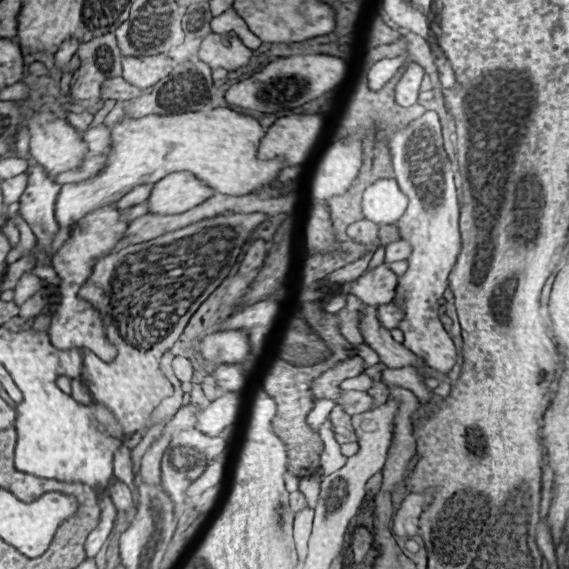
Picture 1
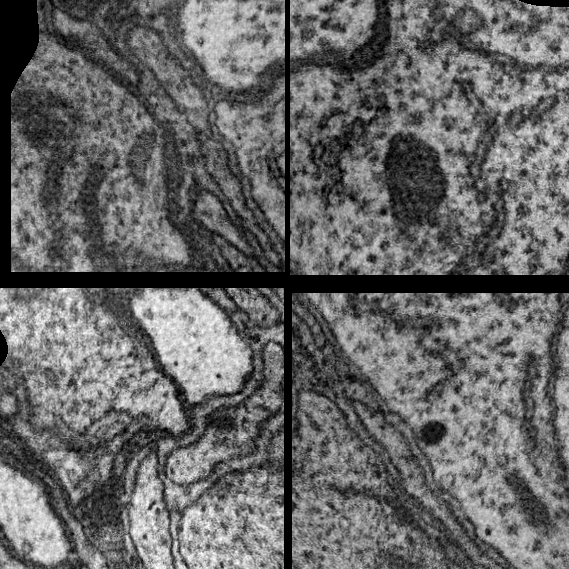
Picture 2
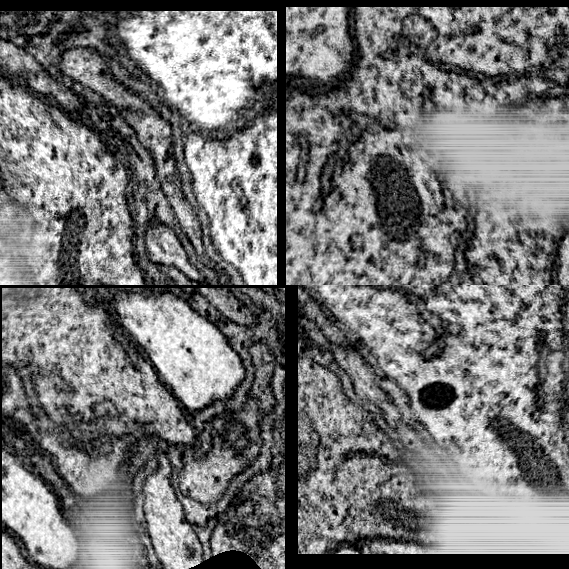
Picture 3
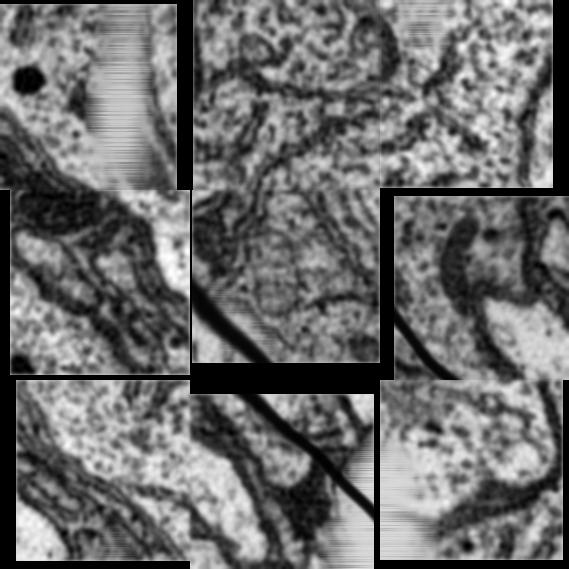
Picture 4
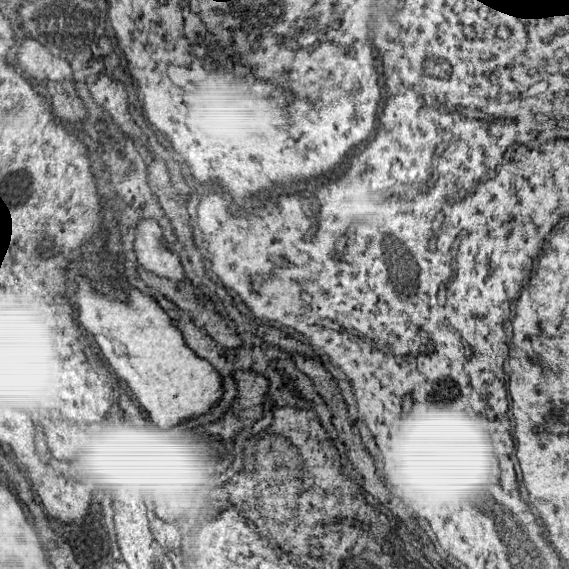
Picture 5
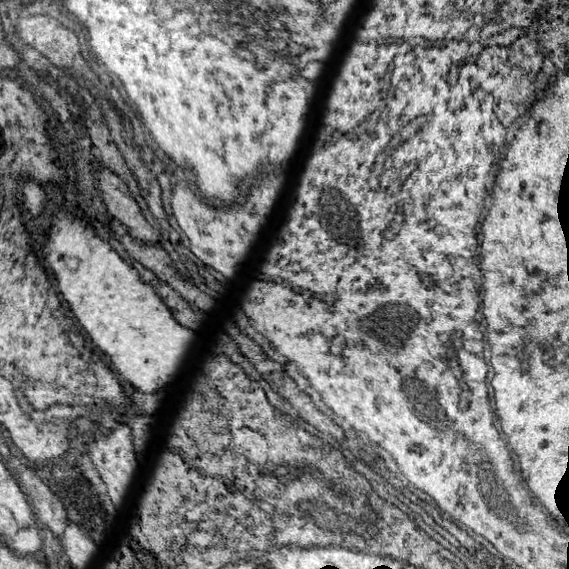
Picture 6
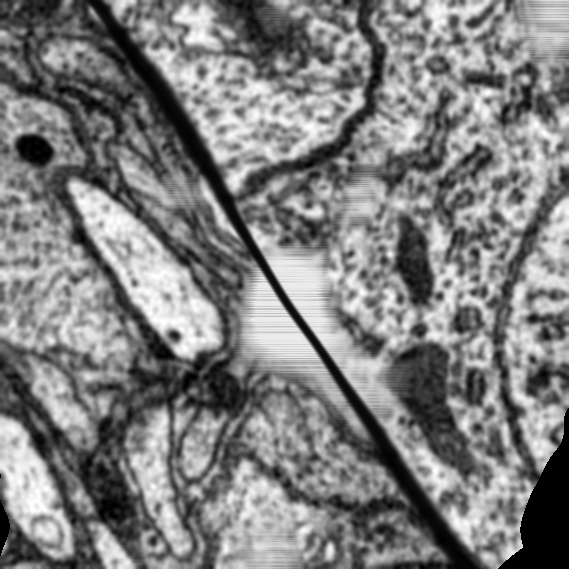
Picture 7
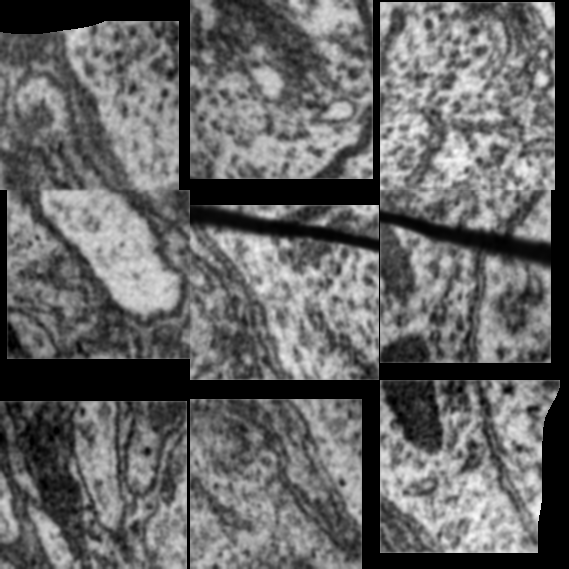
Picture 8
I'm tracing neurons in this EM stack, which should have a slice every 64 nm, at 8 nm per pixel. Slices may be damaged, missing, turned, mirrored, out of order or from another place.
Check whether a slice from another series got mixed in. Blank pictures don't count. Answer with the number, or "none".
1

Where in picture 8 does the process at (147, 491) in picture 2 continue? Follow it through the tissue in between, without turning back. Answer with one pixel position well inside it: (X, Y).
(94, 427)

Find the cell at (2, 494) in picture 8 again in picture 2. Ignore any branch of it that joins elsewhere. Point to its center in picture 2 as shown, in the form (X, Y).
(19, 504)

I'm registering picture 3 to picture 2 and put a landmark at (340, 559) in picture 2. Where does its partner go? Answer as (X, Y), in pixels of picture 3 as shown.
(358, 520)

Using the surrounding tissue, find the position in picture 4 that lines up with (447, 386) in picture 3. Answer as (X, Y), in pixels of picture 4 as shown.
(36, 69)

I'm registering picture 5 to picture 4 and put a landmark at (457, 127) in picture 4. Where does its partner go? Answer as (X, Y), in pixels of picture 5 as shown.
(457, 331)

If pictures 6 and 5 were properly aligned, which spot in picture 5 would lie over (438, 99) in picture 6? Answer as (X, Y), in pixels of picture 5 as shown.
(494, 176)

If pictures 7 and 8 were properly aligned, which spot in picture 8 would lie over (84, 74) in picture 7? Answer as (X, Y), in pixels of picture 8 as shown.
(58, 128)

